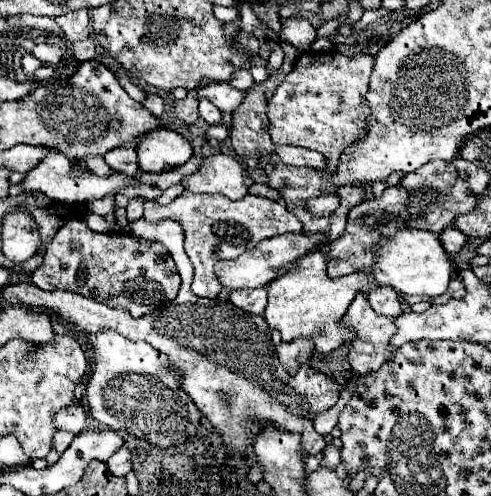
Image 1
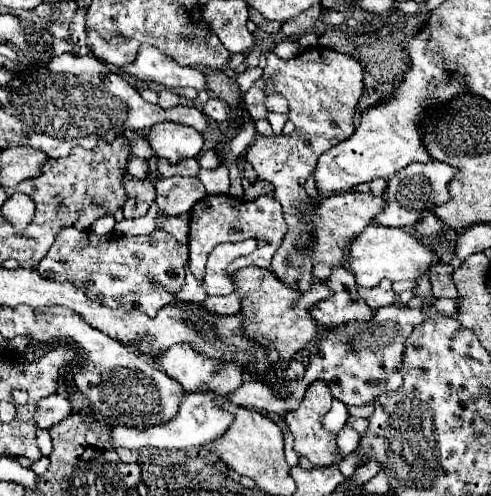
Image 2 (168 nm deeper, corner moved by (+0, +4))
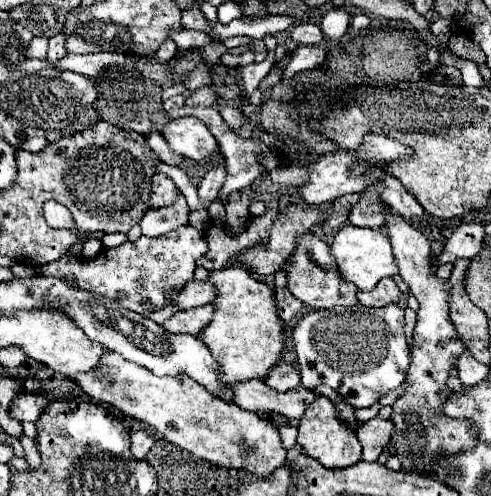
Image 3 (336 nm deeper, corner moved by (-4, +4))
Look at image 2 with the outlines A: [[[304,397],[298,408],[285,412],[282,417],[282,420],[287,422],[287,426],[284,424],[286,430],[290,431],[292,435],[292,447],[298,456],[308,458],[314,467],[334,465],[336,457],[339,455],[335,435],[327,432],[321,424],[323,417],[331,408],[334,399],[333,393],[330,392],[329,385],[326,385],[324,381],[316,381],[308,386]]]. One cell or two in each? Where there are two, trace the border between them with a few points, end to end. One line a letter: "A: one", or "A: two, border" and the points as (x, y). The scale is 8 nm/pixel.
A: one

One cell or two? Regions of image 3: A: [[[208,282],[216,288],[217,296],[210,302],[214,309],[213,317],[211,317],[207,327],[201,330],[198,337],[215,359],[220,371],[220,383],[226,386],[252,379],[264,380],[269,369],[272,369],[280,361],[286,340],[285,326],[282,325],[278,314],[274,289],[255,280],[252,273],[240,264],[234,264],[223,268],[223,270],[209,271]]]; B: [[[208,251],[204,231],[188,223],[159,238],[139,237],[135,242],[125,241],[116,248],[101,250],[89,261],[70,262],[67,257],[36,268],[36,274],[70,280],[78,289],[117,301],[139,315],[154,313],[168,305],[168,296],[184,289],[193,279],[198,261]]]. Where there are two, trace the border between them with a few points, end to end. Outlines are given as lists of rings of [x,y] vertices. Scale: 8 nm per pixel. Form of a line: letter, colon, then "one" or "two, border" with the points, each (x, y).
A: one
B: one

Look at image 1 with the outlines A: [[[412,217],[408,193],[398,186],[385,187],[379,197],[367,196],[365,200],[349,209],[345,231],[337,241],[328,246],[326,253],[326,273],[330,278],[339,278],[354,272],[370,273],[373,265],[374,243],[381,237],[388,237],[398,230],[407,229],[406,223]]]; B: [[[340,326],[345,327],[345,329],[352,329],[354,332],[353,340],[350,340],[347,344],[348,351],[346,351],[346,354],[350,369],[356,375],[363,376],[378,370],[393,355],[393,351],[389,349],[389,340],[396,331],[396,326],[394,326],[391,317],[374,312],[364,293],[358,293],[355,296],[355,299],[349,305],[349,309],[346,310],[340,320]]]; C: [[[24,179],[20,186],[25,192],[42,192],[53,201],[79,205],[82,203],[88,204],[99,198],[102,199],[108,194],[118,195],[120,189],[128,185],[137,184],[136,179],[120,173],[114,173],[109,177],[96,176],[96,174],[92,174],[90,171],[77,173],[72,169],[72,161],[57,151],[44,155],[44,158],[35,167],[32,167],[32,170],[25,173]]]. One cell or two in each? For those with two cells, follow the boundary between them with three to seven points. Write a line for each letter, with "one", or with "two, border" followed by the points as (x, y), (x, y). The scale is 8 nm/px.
A: one
B: one
C: one

